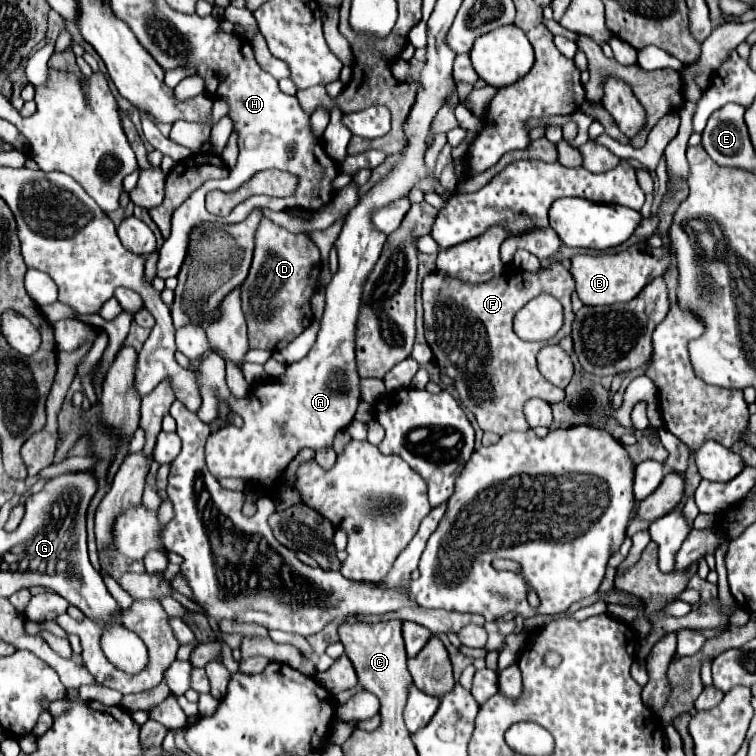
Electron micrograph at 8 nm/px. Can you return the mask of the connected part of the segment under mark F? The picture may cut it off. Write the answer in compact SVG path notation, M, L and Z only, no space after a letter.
M550 261L550 265L540 267L538 273L526 273L516 267L510 267L506 273L482 285L470 285L436 271L430 271L422 279L424 329L436 365L440 367L440 373L454 377L460 401L476 415L480 429L496 435L530 429L522 413L522 407L530 397L540 397L546 403L560 403L564 399L564 389L546 381L536 367L536 355L546 345L542 345L542 341L526 343L514 335L512 319L516 311L540 293L548 293L562 303L564 325L558 335L548 341L548 345L558 345L562 337L570 335L574 319L570 305L574 279L562 263Z

